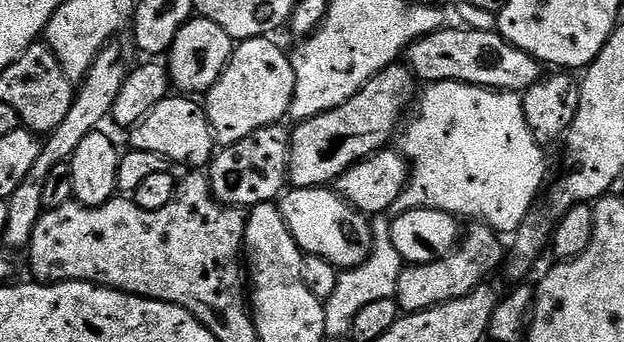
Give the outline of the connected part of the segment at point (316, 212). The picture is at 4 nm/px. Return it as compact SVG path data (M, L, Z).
M290 187L280 197L279 207L289 227L289 233L301 247L302 253L322 256L338 270L357 268L373 249L373 225L370 217L341 199L332 187Z

